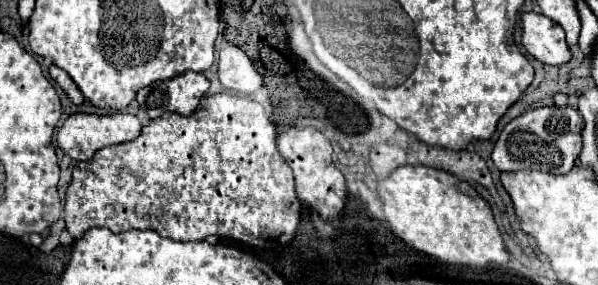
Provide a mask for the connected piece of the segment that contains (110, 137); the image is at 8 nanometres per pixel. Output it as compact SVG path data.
M114 112L108 116L98 116L98 114L72 114L66 118L64 126L56 134L56 142L64 154L68 154L72 160L88 160L94 156L96 150L134 140L140 134L140 120L134 114L124 114L124 112Z

